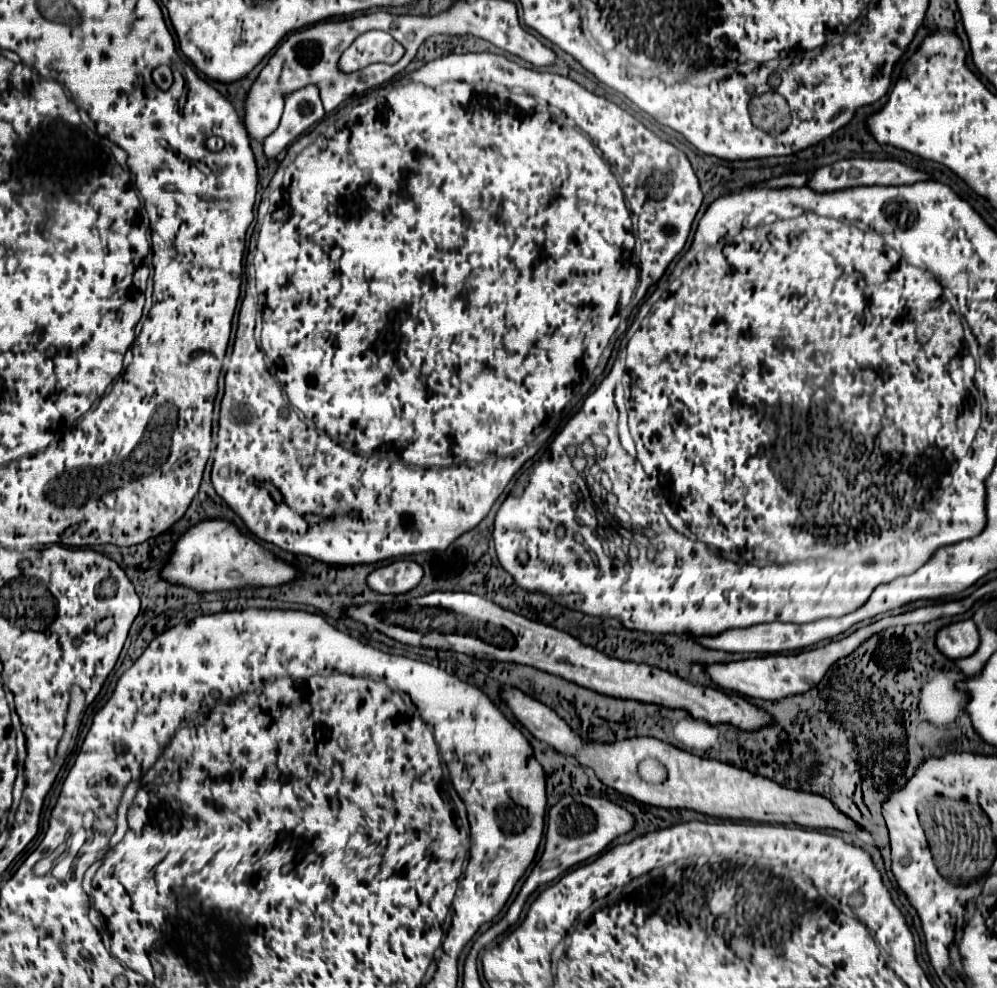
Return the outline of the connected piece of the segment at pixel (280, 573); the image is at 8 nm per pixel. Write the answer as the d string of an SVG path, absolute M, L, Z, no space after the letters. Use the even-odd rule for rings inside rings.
M203 520L191 526L181 536L171 560L163 568L163 578L175 584L185 584L197 592L235 590L243 586L279 586L297 576L293 566L275 558L251 538L241 536L237 526L225 520Z

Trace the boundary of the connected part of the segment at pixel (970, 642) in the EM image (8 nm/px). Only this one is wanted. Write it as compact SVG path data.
M959 620L943 626L935 636L937 648L951 660L973 654L979 646L979 634L973 620Z

